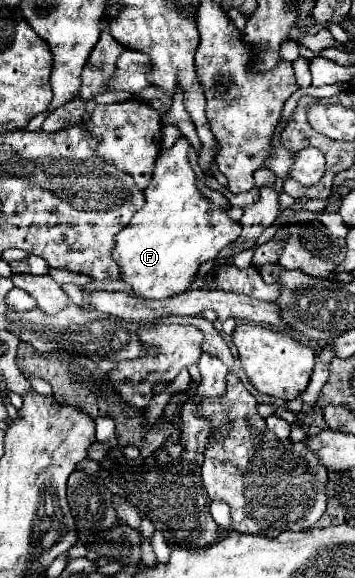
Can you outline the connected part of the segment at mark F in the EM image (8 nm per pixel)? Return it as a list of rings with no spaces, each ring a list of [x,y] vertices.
[[[180,136],[170,150],[160,152],[154,178],[144,192],[144,208],[140,208],[130,224],[114,236],[112,256],[120,266],[122,280],[136,296],[162,300],[186,292],[200,266],[214,260],[220,250],[238,240],[238,232],[242,232],[242,226],[228,218],[224,206],[198,194],[188,150],[188,140]]]

